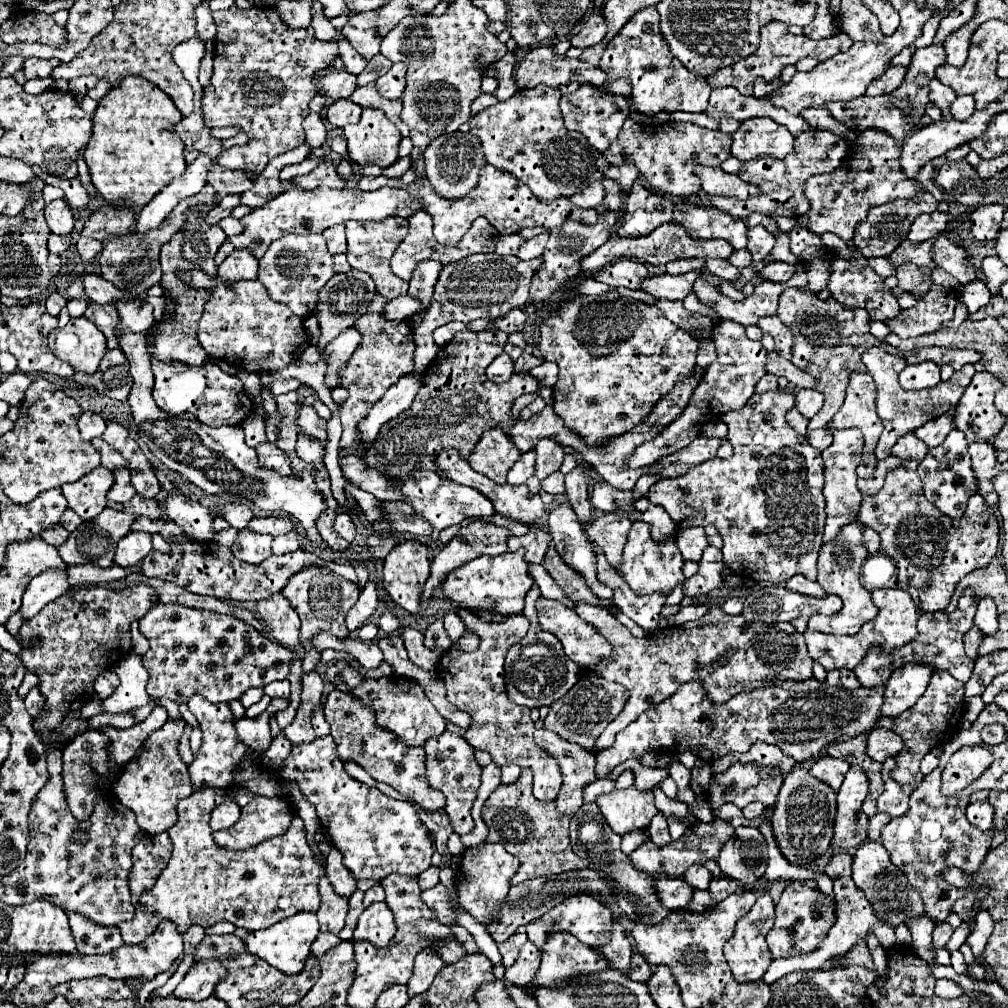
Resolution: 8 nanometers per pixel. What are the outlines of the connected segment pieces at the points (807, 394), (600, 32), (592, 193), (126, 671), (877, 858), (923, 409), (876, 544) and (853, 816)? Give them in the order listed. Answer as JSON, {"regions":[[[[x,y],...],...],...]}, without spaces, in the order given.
{"regions":[[[[798,390],[796,392],[796,408],[804,418],[812,418],[824,404],[824,394],[818,390]]],[[[592,12],[592,14],[586,18],[586,22],[582,24],[580,32],[574,34],[570,40],[572,40],[572,46],[584,50],[584,48],[588,48],[588,46],[598,44],[598,42],[604,38],[604,34],[606,34],[604,18],[602,18],[600,14],[596,14],[596,12]]],[[[594,182],[592,186],[584,188],[582,192],[570,196],[570,202],[578,208],[596,208],[604,198],[604,186],[602,182]]],[[[124,654],[116,664],[114,672],[118,674],[118,678],[122,678],[122,682],[108,700],[100,700],[106,712],[128,712],[152,700],[146,694],[148,672],[142,666],[142,658],[138,654]]],[[[868,840],[856,848],[856,852],[852,856],[852,878],[854,878],[854,884],[860,890],[864,890],[876,916],[890,922],[892,926],[906,922],[906,918],[910,918],[910,916],[924,914],[920,894],[906,882],[906,876],[900,870],[896,870],[896,866],[892,866],[890,856],[880,842]]],[[[874,346],[874,348],[870,348],[862,354],[862,362],[866,364],[868,374],[872,374],[872,378],[874,378],[874,384],[876,384],[876,412],[878,412],[882,424],[884,424],[884,432],[878,440],[876,450],[874,450],[878,460],[884,460],[884,458],[890,456],[890,448],[896,444],[896,440],[900,436],[904,436],[906,432],[916,430],[918,426],[924,426],[928,420],[934,420],[934,418],[950,412],[958,404],[960,396],[964,394],[964,390],[968,388],[968,382],[972,380],[974,372],[976,372],[974,366],[968,364],[962,370],[954,372],[950,380],[940,382],[934,388],[928,388],[924,392],[906,392],[898,384],[898,374],[908,366],[908,362],[904,358],[888,354],[882,348]]],[[[864,528],[864,546],[870,554],[876,554],[880,548],[880,536],[876,532],[872,532],[870,528]]],[[[852,766],[838,790],[838,812],[834,820],[834,836],[832,836],[832,850],[852,850],[860,842],[866,840],[866,828],[868,828],[868,816],[862,812],[862,802],[868,794],[868,778],[864,770]]]]}

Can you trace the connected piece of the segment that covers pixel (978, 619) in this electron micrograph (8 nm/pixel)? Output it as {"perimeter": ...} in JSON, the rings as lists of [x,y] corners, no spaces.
{"perimeter":[[[984,598],[982,602],[978,602],[978,610],[974,616],[974,624],[988,636],[988,634],[996,634],[998,630],[998,612],[996,606],[992,602],[992,598]]]}

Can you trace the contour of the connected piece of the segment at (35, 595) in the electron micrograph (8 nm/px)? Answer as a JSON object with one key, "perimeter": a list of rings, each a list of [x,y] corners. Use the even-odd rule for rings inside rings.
{"perimeter":[[[46,570],[44,574],[36,576],[24,596],[22,596],[22,606],[20,606],[20,614],[24,620],[34,618],[44,604],[60,598],[64,592],[68,590],[68,580],[66,580],[66,572],[58,572],[58,570]]]}

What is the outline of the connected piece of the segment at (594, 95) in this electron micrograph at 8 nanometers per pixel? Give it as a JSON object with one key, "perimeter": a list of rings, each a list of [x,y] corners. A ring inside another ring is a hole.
{"perimeter":[[[582,84],[574,94],[564,94],[560,98],[560,110],[564,116],[566,128],[574,130],[574,132],[582,132],[588,138],[588,142],[600,152],[608,150],[612,140],[620,134],[624,120],[630,116],[630,112],[620,110],[620,106],[616,106],[612,98],[622,98],[622,96],[600,94],[592,84]]]}

